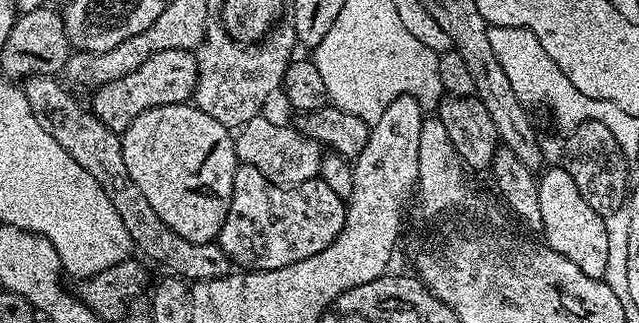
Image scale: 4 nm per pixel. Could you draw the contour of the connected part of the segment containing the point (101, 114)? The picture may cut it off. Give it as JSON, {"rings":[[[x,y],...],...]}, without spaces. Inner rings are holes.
{"rings":[[[163,49],[157,51],[139,69],[127,73],[110,83],[103,83],[92,92],[91,110],[103,125],[112,131],[123,133],[139,113],[163,105],[189,103],[197,84],[197,57],[193,51],[183,49]]]}

